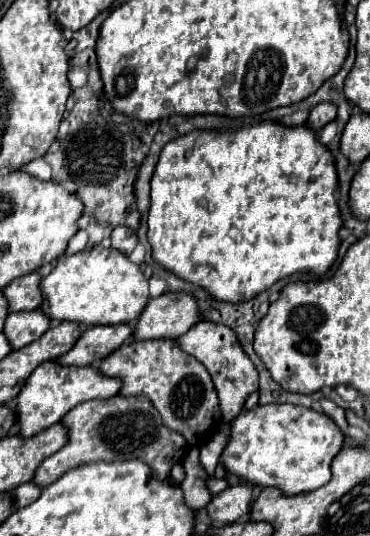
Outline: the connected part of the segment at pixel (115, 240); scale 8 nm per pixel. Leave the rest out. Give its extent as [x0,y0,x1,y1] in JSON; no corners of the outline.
[110,227,138,255]

